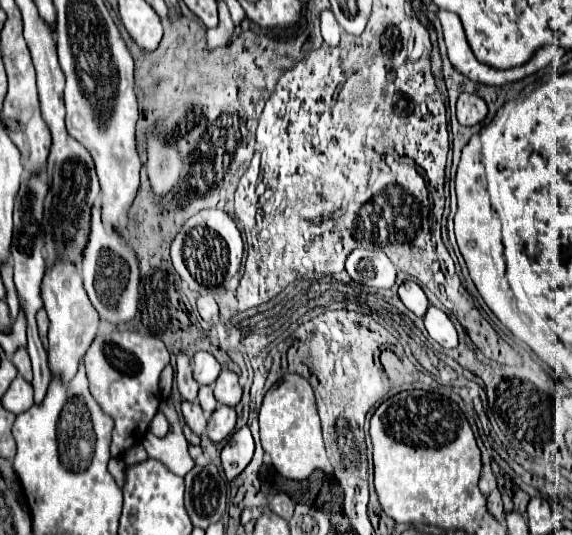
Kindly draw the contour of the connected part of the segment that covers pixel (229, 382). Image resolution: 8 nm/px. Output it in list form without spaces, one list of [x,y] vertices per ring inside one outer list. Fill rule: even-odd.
[[[229,369],[221,371],[221,375],[217,377],[217,381],[213,385],[213,391],[215,391],[215,399],[221,405],[229,405],[229,407],[235,407],[241,401],[241,393],[243,393],[243,389],[237,381],[237,375]]]

